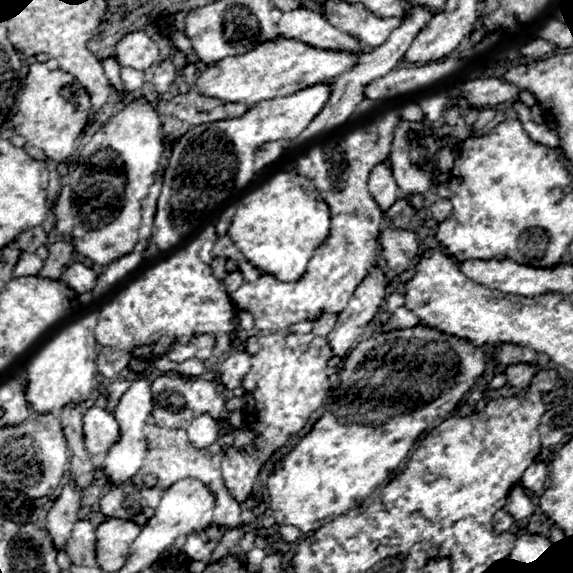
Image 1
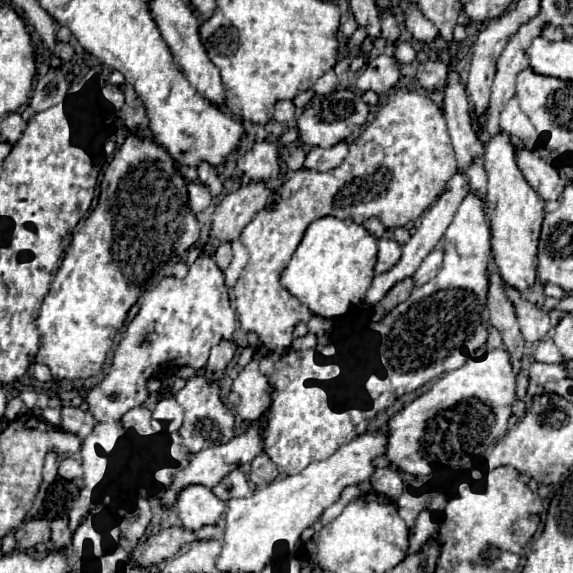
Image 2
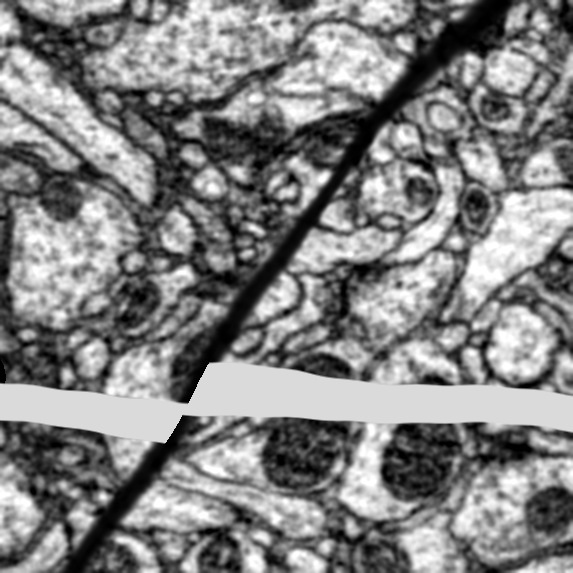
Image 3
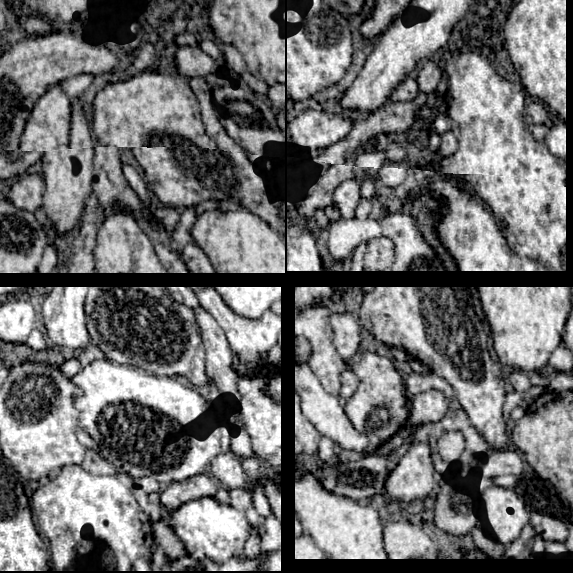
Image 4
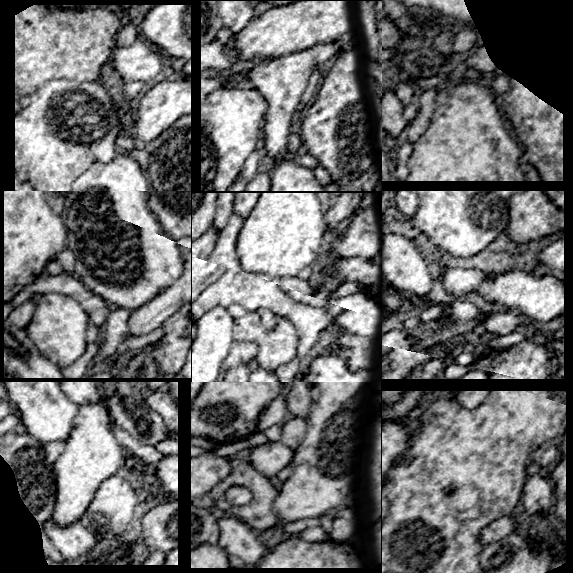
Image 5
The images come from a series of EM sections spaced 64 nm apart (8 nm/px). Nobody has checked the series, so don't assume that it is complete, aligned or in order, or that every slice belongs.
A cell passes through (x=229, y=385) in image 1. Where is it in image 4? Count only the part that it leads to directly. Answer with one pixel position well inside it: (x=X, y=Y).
(x=347, y=331)

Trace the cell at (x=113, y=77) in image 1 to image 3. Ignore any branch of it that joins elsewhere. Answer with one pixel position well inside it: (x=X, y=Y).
(x=353, y=528)

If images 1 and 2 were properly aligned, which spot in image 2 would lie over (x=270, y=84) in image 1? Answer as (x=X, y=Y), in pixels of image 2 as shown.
(x=501, y=232)

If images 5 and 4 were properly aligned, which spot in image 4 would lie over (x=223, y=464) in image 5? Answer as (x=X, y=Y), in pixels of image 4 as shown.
(x=419, y=441)

